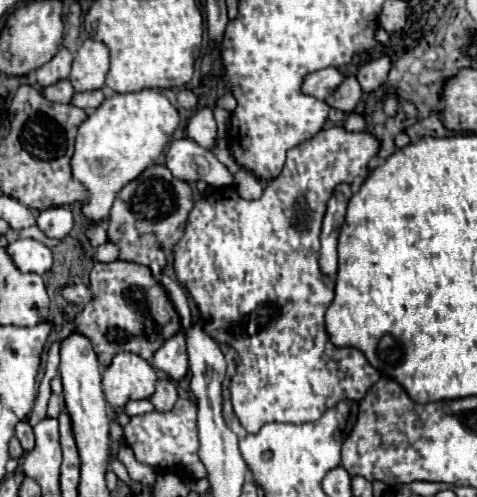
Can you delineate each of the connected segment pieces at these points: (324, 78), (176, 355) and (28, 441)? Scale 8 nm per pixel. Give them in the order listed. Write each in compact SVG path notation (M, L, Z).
M322 68L318 72L312 72L302 82L302 94L314 96L318 100L324 100L336 86L342 82L342 74L336 68Z
M176 332L154 354L152 366L166 372L172 380L182 380L188 372L188 352L184 332Z
M26 420L16 424L16 436L18 436L24 452L30 452L34 448L34 432L32 432L32 426Z

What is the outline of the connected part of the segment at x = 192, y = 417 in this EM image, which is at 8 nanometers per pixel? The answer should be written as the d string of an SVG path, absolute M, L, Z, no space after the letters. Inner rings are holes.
M178 400L172 412L150 412L130 418L124 426L126 444L134 450L136 460L156 470L184 470L194 480L206 478L206 468L198 456L198 426L196 426L196 404L192 400Z

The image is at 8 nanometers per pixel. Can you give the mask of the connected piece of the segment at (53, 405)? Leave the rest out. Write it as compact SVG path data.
M52 394L50 404L48 404L48 416L50 416L50 418L58 418L58 414L62 412L62 408L64 408L64 398L62 398L62 394Z

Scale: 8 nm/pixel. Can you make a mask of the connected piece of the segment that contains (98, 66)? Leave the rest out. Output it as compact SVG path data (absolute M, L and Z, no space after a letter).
M92 38L84 40L84 44L78 48L74 56L70 72L70 82L74 90L88 92L102 88L106 72L108 72L108 48Z

